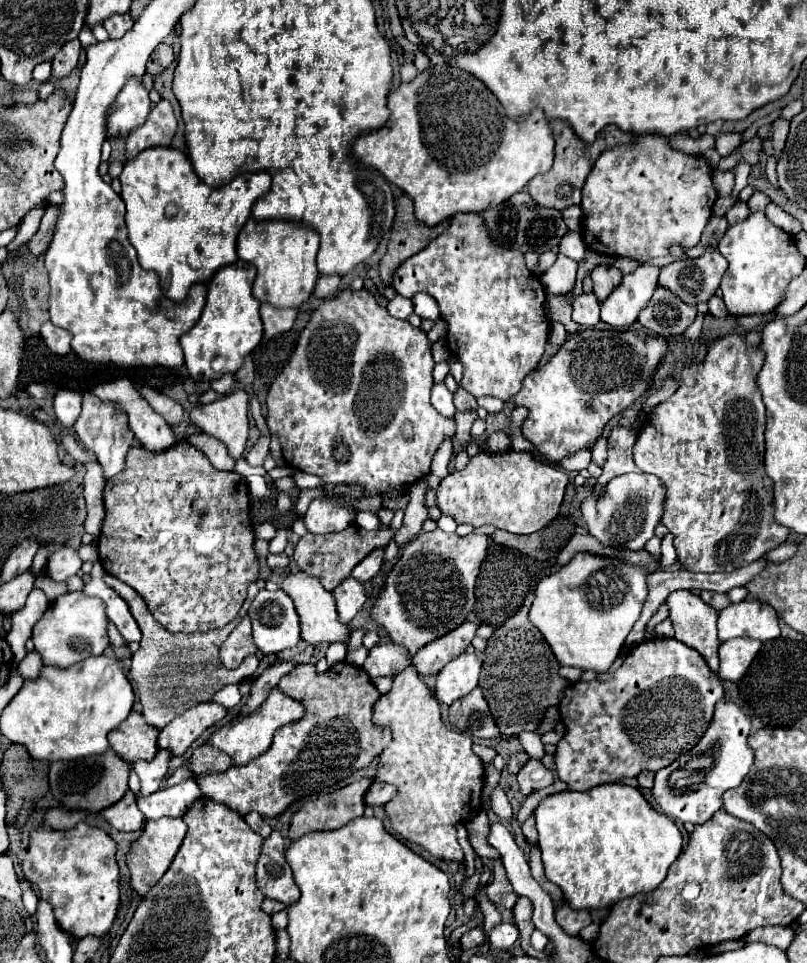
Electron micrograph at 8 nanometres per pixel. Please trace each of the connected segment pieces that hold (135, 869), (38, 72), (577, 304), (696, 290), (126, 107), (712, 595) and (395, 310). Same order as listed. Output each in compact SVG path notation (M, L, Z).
M174 817L146 821L142 835L130 845L130 851L126 853L126 865L130 869L130 885L140 897L144 897L150 891L150 887L156 885L160 877L166 873L166 869L170 867L174 855L178 853L184 841L186 831L188 831L188 825L182 819L174 819Z
M44 61L44 63L38 63L33 69L33 79L36 83L46 83L52 75L50 75L50 69L52 69L52 63L50 61Z
M582 293L572 303L572 321L582 327L594 327L600 321L600 303L594 293Z
M706 251L692 261L674 261L660 273L658 285L670 289L688 305L708 301L720 287L720 279L728 269L728 261L720 251Z
M132 79L118 93L114 107L110 107L106 117L106 133L108 137L126 137L132 129L142 127L150 113L148 91L142 89L140 79Z
M702 591L700 597L702 597L708 605L712 605L716 611L722 611L724 607L728 607L728 605L732 603L726 593L716 593L716 591Z
M396 295L390 303L388 303L388 313L400 319L406 319L412 313L412 301L404 299L402 295Z

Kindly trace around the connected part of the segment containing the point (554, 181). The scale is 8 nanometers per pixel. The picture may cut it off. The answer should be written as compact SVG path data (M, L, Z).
M554 119L552 121L552 127L554 127L554 137L556 137L556 157L554 157L554 165L548 173L544 175L538 175L534 177L530 183L528 183L528 193L532 195L532 199L542 205L542 207L550 207L550 209L558 209L558 211L564 211L572 205L580 205L580 191L582 191L582 185L592 169L592 163L598 159L598 155L604 151L604 149L610 149L614 145L620 145L620 143L630 143L634 137L620 131L618 127L606 127L592 145L584 143L576 133L574 129L562 121L562 119Z

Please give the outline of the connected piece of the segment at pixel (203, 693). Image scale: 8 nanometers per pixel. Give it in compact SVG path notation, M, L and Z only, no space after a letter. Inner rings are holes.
M106 575L106 583L116 593L122 593L122 597L126 597L126 601L130 601L134 619L138 621L138 625L142 629L140 649L132 655L130 677L136 683L140 703L144 707L142 715L156 729L162 729L166 723L170 723L174 717L182 715L186 709L190 709L198 703L212 701L212 697L218 689L222 689L226 685L238 685L240 681L244 681L244 677L252 677L252 673L256 671L258 661L242 661L240 667L226 669L218 655L220 645L234 631L238 621L246 615L254 595L258 593L256 583L252 583L248 587L248 599L246 599L244 609L238 613L238 617L234 621L230 621L226 627L216 629L216 631L206 631L206 633L170 633L152 617L146 601L132 587L128 587L126 583L122 583L120 579L116 579L112 575Z

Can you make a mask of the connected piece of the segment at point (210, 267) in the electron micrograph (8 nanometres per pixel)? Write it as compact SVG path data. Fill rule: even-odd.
M148 147L148 149L144 149L142 153L138 153L134 159L130 159L130 161L126 161L124 163L124 171L122 171L122 175L120 175L120 183L122 183L122 199L124 199L124 203L126 203L126 227L128 227L128 237L132 237L132 245L134 245L134 249L138 251L138 261L140 261L140 265L144 267L144 269L152 269L152 271L156 271L158 275L160 275L160 285L162 285L162 291L164 291L164 295L168 297L168 299L172 299L172 301L184 301L186 299L186 295L188 295L188 289L192 287L192 283L196 283L196 281L202 281L202 283L206 283L206 281L210 281L210 277L218 271L218 269L222 269L222 267L226 267L226 265L232 265L234 261L238 261L238 253L236 253L236 237L238 237L238 233L240 233L240 229L244 227L244 223L250 219L250 211L252 211L252 205L254 205L254 201L258 201L260 197L264 197L266 193L268 193L268 189L270 189L270 175L268 173L242 173L242 175L238 175L238 177L234 177L228 185L224 185L224 187L208 187L196 173L194 173L194 167L192 167L192 163L190 163L190 159L188 159L188 155L186 153L182 153L182 151L178 151L178 149L172 149L172 147Z

